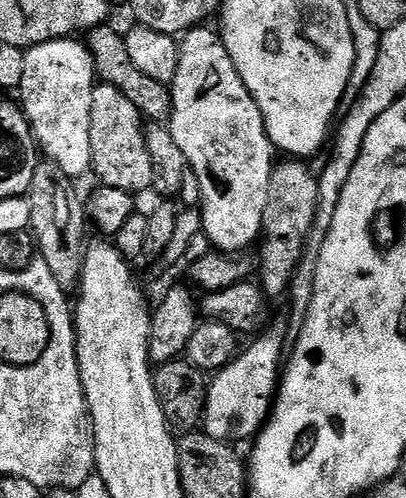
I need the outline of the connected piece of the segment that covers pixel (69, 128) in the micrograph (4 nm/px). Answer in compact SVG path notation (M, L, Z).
M77 39L48 41L42 45L32 45L24 50L23 79L19 90L19 108L29 123L29 131L33 134L36 148L45 152L44 160L54 165L66 178L72 179L80 173L88 174L93 168L91 159L91 143L89 142L89 104L91 91L95 84L93 59L88 48Z

